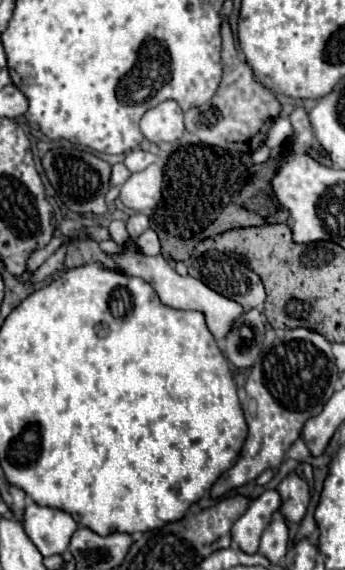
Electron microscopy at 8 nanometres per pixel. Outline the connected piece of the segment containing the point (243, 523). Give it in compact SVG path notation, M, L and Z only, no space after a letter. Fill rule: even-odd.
M265 490L257 500L249 504L243 516L237 518L237 522L231 528L233 540L239 544L239 548L247 554L255 554L259 550L259 538L265 526L271 520L271 514L279 510L281 498L275 490Z

